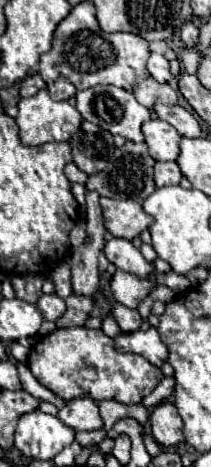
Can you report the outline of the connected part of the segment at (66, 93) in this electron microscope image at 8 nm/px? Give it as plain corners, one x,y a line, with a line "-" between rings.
57,78
53,84
47,86
47,92
53,100
69,100
71,96
75,96
77,90
67,78

